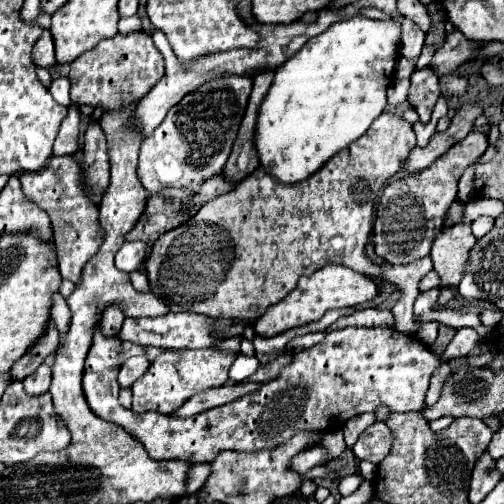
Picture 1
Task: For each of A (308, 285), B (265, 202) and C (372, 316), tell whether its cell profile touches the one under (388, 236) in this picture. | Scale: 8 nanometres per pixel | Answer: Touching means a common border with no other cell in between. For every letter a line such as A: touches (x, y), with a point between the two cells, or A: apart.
A: apart
B: touches (376, 208)
C: apart

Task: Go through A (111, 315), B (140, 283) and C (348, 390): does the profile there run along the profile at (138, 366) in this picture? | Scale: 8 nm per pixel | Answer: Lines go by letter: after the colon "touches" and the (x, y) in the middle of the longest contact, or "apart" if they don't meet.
A: apart
B: apart
C: touches (118, 373)

